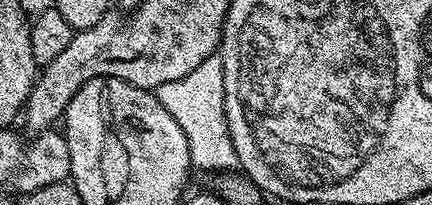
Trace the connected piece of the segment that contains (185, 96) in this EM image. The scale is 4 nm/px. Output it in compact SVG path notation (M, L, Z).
M222 56L205 59L205 63L201 63L197 71L189 71L185 79L173 79L173 83L165 83L157 90L157 96L161 107L165 107L165 111L169 111L169 115L177 119L177 127L185 131L192 166L197 169L211 169L210 171L231 171L238 166L237 151L227 130Z

